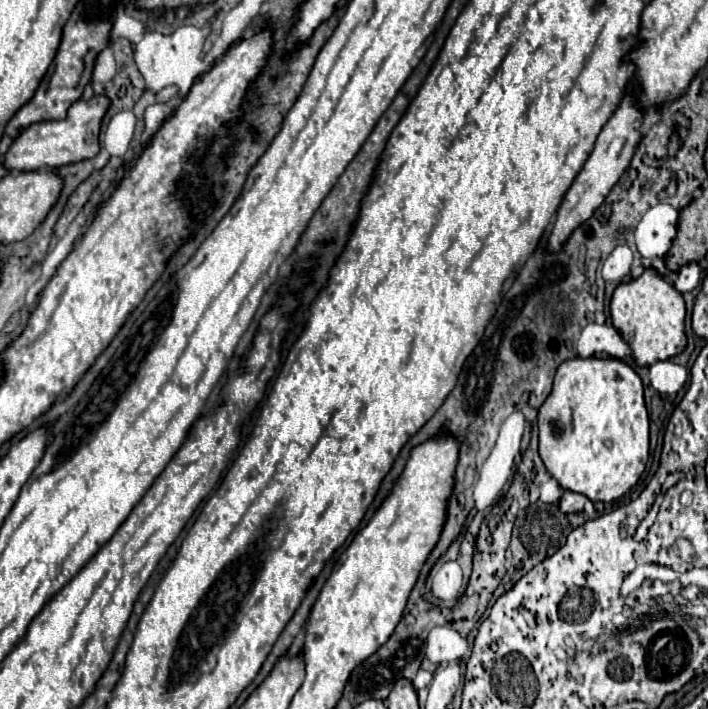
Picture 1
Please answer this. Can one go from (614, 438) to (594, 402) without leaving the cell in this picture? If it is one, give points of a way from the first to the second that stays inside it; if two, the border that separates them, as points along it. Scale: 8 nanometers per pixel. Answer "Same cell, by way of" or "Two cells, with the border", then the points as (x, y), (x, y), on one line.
Same cell, by way of (614, 418), (595, 411)

